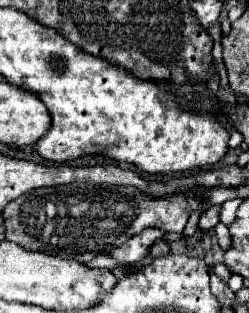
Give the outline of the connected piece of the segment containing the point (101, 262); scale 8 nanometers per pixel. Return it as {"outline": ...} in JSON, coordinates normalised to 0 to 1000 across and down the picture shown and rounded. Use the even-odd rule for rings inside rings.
{"outline":[[[394,815],[345,840],[345,853],[361,853],[361,859],[450,859],[458,847],[490,847],[490,840],[450,834],[450,821],[434,821],[434,815]]]}

